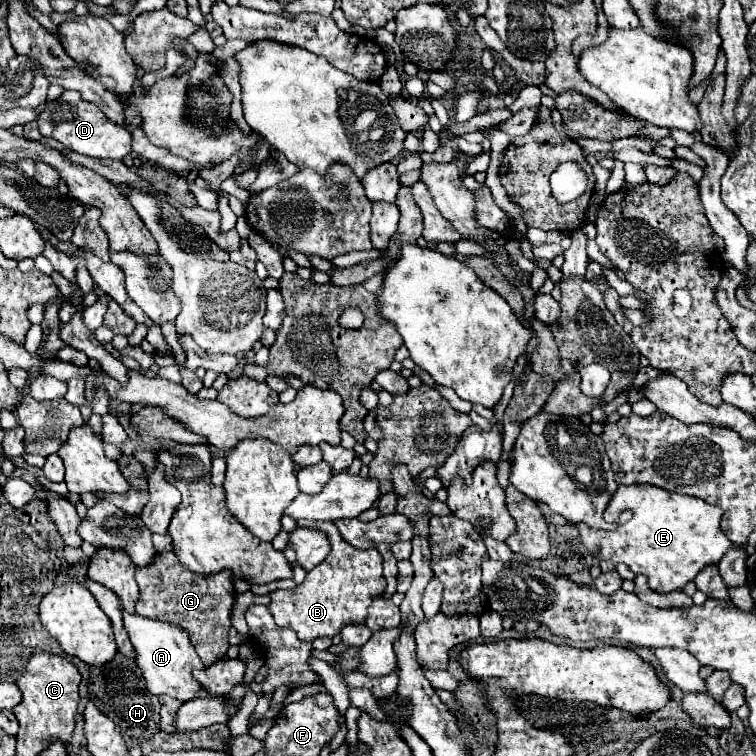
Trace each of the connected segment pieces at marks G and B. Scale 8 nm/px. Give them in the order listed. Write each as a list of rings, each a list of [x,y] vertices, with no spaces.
[[[160,552],[150,566],[136,570],[136,580],[140,586],[140,602],[136,604],[136,614],[184,626],[204,666],[212,666],[226,656],[230,648],[230,612],[236,598],[230,570],[212,574],[212,578],[200,578],[200,574],[192,574],[192,570],[188,570],[174,552]]]
[[[310,522],[310,528],[316,528],[328,536],[328,558],[306,574],[304,584],[292,590],[270,592],[272,602],[268,606],[276,626],[294,630],[302,642],[310,642],[320,636],[332,638],[340,632],[342,626],[364,622],[372,598],[384,592],[382,558],[376,548],[356,550],[354,546],[344,542],[344,538],[340,538],[334,522]]]

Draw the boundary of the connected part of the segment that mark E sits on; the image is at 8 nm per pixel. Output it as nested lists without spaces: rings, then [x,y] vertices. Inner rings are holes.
[[[636,484],[636,486],[618,486],[616,494],[612,494],[612,502],[608,502],[608,510],[604,510],[604,518],[608,522],[618,522],[616,530],[592,530],[584,524],[576,524],[576,528],[580,532],[582,544],[588,548],[588,552],[594,558],[610,560],[614,564],[624,562],[634,574],[644,574],[652,590],[670,592],[676,588],[684,588],[684,584],[694,580],[696,574],[706,564],[720,562],[720,558],[734,546],[720,530],[720,516],[722,516],[722,510],[718,506],[706,504],[700,498],[670,494],[668,490],[658,486]]]

